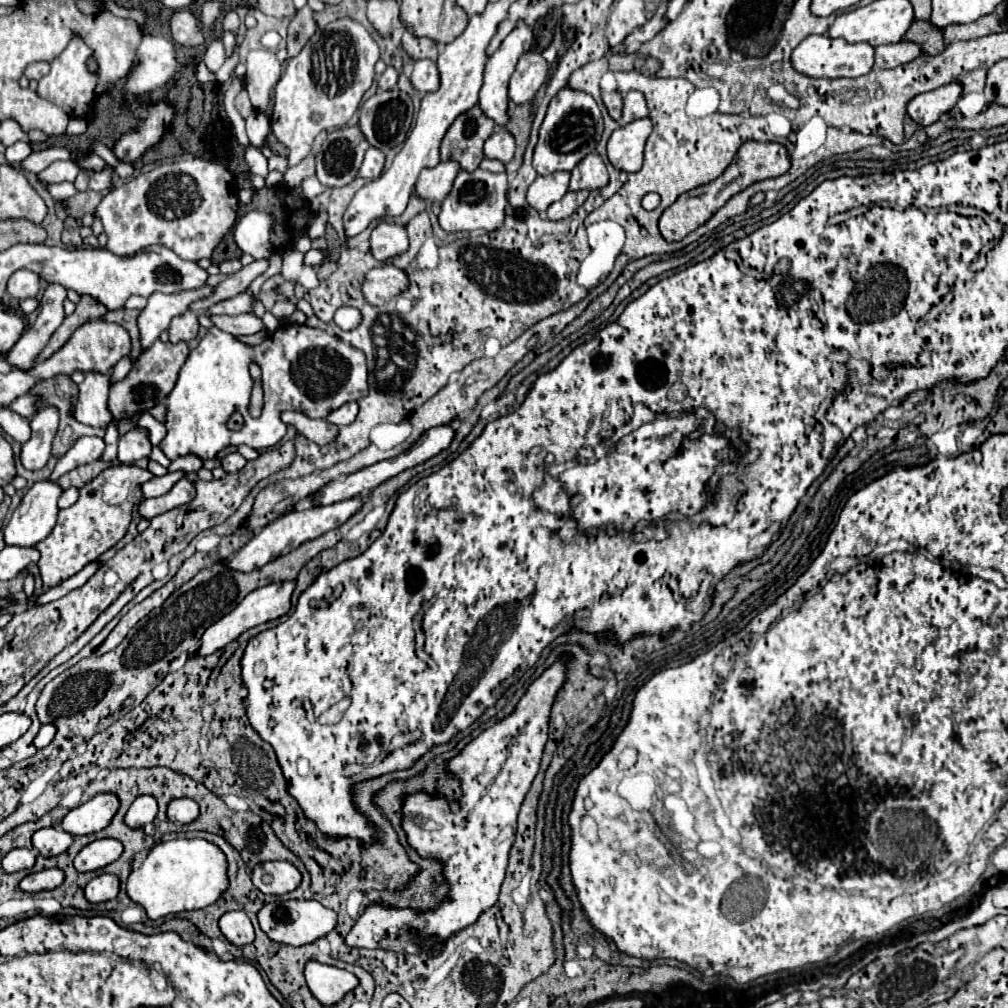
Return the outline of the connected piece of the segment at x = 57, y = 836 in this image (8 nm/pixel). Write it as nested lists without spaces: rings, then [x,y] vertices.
[[[41,828],[33,834],[33,848],[41,854],[41,856],[57,856],[61,852],[65,852],[73,842],[73,836],[61,828]]]

